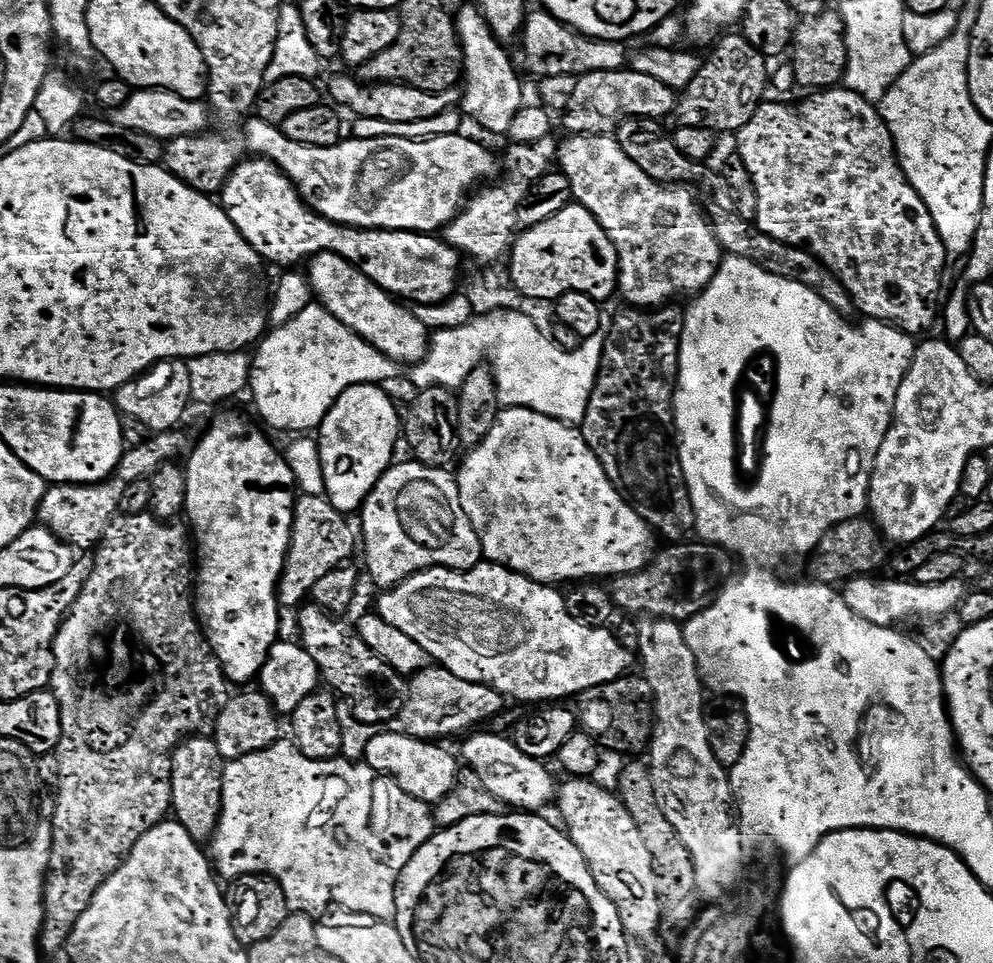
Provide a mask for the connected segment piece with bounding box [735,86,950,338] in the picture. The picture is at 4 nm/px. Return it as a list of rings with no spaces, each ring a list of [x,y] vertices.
[[[843,86],[830,87],[823,90],[813,91],[811,94],[808,94],[808,97],[805,98],[801,104],[768,104],[768,102],[761,103],[749,118],[749,122],[740,128],[740,131],[735,133],[738,153],[738,160],[744,163],[744,168],[748,171],[748,176],[752,179],[752,188],[756,191],[756,216],[754,215],[754,223],[756,227],[760,228],[766,234],[770,234],[770,238],[778,238],[778,242],[786,242],[790,246],[798,246],[802,250],[806,250],[810,254],[814,254],[814,258],[818,258],[831,272],[835,274],[838,279],[842,282],[842,286],[850,295],[852,296],[852,303],[857,309],[861,308],[864,311],[863,315],[869,320],[878,320],[883,322],[888,326],[895,326],[900,329],[901,332],[913,337],[920,338],[925,334],[923,332],[928,332],[932,327],[937,327],[938,324],[938,309],[942,304],[942,296],[940,300],[940,283],[944,280],[944,263],[950,260],[948,251],[944,249],[944,243],[942,238],[938,234],[938,230],[934,226],[934,218],[930,218],[930,210],[926,210],[926,202],[922,202],[922,198],[918,194],[918,190],[914,190],[914,186],[910,186],[910,182],[906,178],[906,174],[902,170],[900,165],[900,160],[896,157],[896,147],[892,141],[892,135],[890,130],[886,126],[886,122],[880,116],[879,107],[873,101],[862,98],[858,94],[854,94],[848,88]]]

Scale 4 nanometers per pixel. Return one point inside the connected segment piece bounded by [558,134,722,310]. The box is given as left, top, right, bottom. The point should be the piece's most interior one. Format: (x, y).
(665, 246)

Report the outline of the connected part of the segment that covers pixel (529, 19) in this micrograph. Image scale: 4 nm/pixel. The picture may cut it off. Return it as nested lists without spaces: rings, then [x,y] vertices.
[[[543,10],[527,13],[519,44],[521,50],[524,51],[525,69],[523,68],[523,71],[525,73],[527,73],[526,71],[533,72],[536,78],[546,76],[550,78],[558,78],[559,76],[579,78],[595,72],[618,72],[630,60],[630,53],[628,54],[627,50],[624,49],[627,47],[621,41],[599,40],[583,36],[582,33],[576,32]]]

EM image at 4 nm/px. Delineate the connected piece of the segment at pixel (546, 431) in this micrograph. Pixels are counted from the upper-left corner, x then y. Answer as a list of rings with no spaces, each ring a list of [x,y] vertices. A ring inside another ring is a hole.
[[[504,408],[500,417],[494,422],[490,434],[486,434],[484,441],[471,449],[467,455],[468,457],[460,464],[460,472],[455,473],[456,485],[462,498],[462,510],[466,510],[466,518],[470,518],[470,522],[476,528],[480,539],[480,550],[485,561],[506,566],[518,574],[529,576],[531,580],[537,580],[539,584],[553,586],[564,586],[560,584],[566,583],[567,580],[584,582],[589,578],[602,578],[598,576],[608,576],[607,578],[629,576],[630,573],[637,572],[648,564],[654,552],[654,547],[652,548],[653,529],[648,527],[643,516],[636,513],[631,503],[627,504],[629,501],[625,493],[612,485],[602,462],[598,462],[594,450],[590,450],[583,435],[573,425],[563,424],[560,420],[550,418],[546,414],[538,414],[529,408]]]

